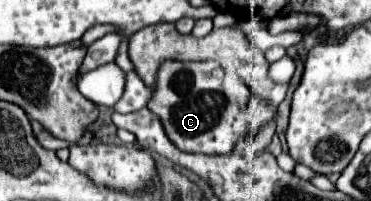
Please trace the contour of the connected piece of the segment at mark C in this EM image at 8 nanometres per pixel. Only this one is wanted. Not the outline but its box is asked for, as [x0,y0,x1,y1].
[148,60,278,154]

